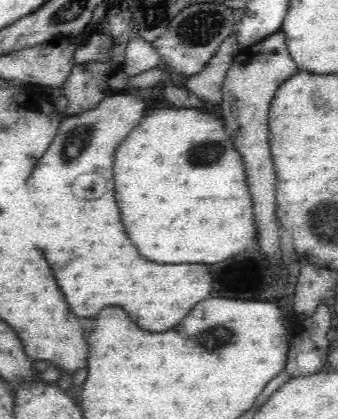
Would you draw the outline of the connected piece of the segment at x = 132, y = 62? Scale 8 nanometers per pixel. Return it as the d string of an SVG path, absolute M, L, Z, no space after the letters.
M131 24L127 46L119 67L122 74L127 74L129 77L137 76L159 63L159 53L155 52L151 43L143 40L139 34L137 27Z

